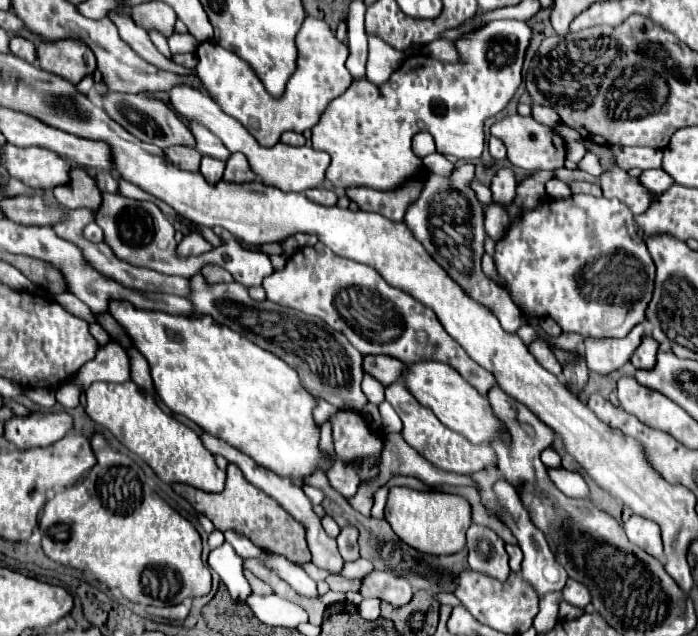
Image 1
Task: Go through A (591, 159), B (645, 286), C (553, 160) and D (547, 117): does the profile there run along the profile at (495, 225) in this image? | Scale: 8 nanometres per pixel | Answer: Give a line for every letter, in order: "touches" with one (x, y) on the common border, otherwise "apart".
A: apart
B: touches (504, 235)
C: apart
D: apart

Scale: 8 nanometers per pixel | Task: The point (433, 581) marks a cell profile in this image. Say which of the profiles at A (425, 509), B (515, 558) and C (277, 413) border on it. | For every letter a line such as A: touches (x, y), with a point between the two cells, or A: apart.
A: touches (413, 547)
B: apart
C: touches (313, 471)

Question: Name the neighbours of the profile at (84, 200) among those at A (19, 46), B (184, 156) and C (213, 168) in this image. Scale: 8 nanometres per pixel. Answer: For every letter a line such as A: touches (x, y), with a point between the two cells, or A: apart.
A: apart
B: apart
C: apart

